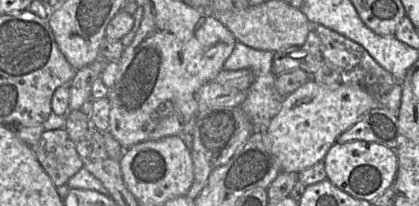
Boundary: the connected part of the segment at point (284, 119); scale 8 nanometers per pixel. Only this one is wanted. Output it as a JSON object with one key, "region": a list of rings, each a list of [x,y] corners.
{"region":[[[307,81],[281,102],[278,113],[263,130],[271,140],[281,172],[297,172],[323,161],[338,136],[353,126],[364,114],[380,108],[380,100],[357,85],[338,83],[331,86]]]}

